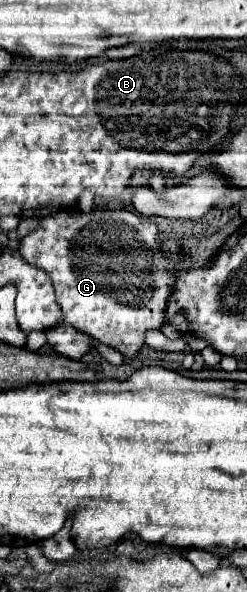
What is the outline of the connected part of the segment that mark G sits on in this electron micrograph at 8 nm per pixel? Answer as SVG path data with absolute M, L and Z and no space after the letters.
M93 210L91 214L85 214L85 212L57 212L57 214L51 214L51 216L45 216L39 226L25 236L25 240L21 242L19 246L19 252L23 254L23 258L29 262L29 264L35 264L39 268L43 268L45 272L51 274L53 282L55 282L55 294L57 294L57 302L63 310L63 320L75 328L79 328L81 332L93 336L95 340L99 340L101 344L105 346L111 346L115 350L119 350L123 356L127 358L133 358L135 354L139 354L147 344L145 344L145 332L149 330L159 330L163 320L165 320L165 302L169 300L169 294L173 290L173 278L171 274L175 272L173 264L167 260L167 256L161 252L161 238L159 238L159 228L157 224L153 224L149 218L145 216L139 216L139 214L133 214L133 212L127 212L127 210Z

